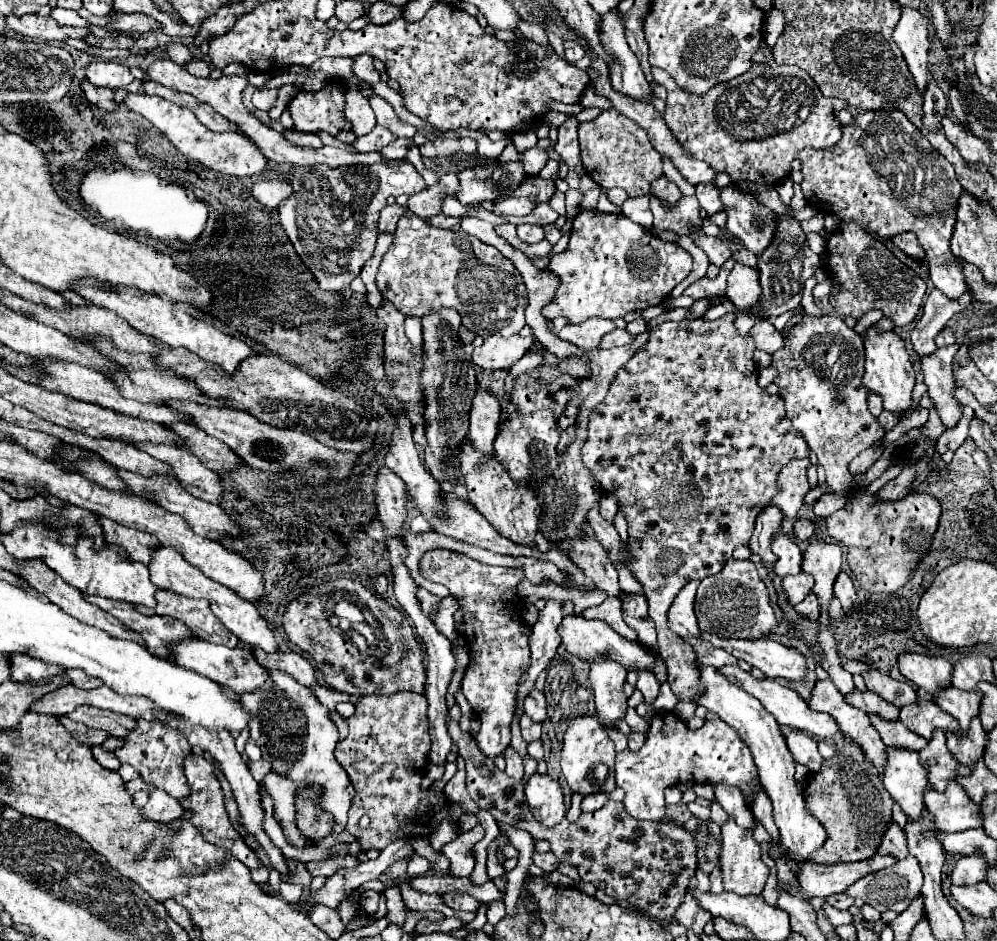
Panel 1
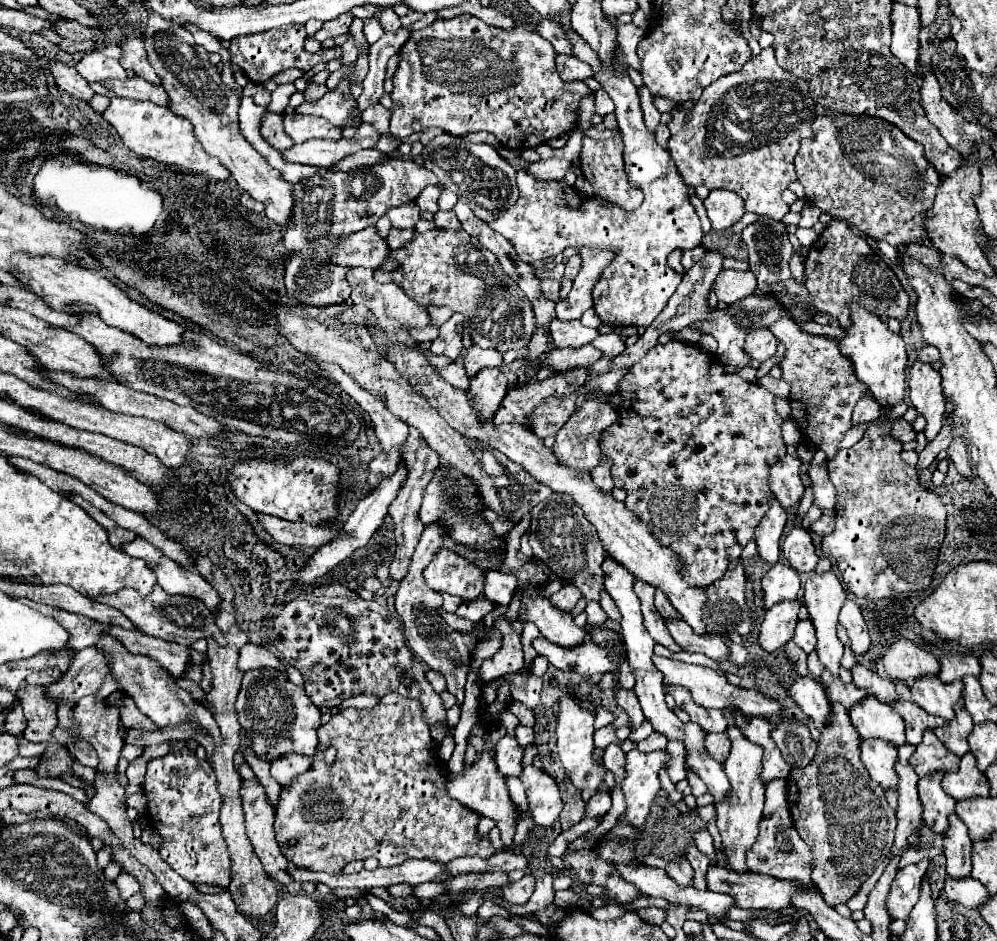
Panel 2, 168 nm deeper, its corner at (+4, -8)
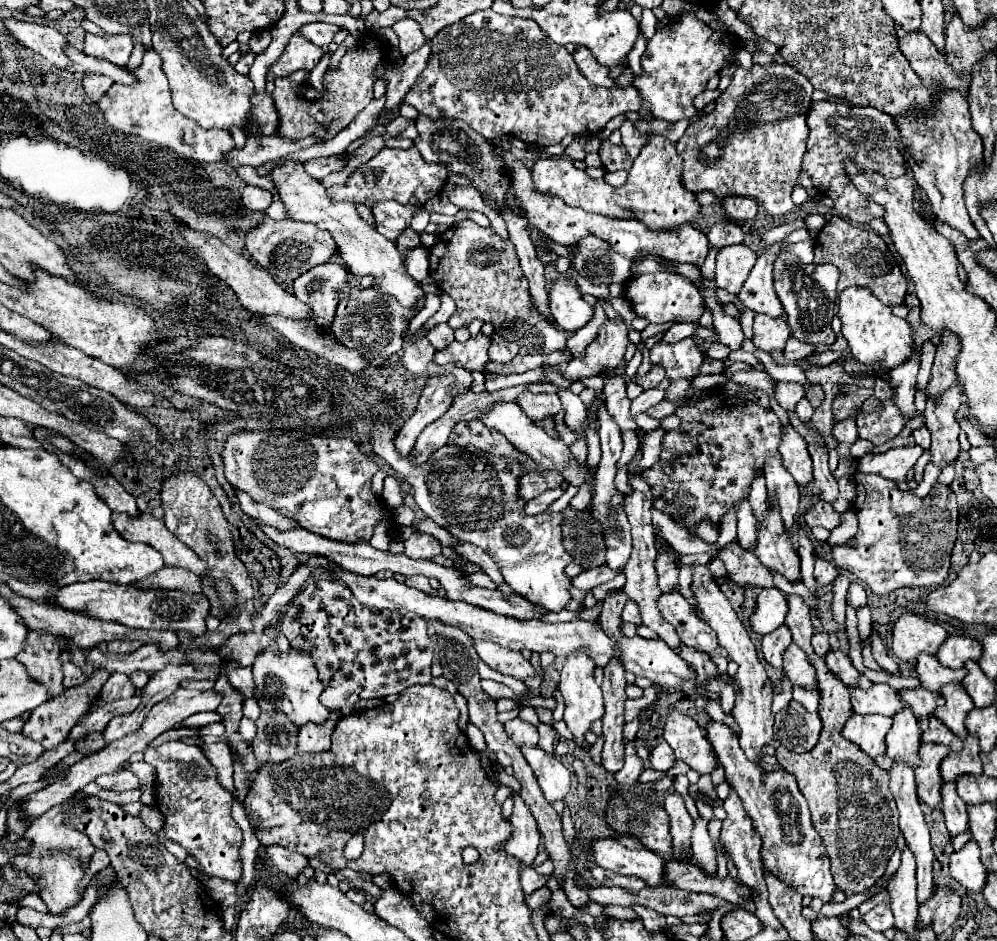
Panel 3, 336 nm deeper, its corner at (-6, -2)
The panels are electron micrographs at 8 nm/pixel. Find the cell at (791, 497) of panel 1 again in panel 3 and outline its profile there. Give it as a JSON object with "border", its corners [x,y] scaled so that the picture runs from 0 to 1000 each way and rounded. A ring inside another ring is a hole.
{"border":[[[796,454],[786,456],[786,464],[782,471],[782,484],[788,501],[798,509],[802,518],[814,513],[814,488],[810,481],[808,469],[796,458]]]}

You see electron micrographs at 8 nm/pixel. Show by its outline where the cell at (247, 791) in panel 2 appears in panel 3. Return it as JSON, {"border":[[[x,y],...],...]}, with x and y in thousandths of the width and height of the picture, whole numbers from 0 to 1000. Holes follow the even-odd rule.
{"border":[[[263,756],[257,766],[259,779],[253,787],[253,796],[259,809],[259,815],[269,811],[283,811],[297,802],[299,773],[285,764],[281,756]]]}

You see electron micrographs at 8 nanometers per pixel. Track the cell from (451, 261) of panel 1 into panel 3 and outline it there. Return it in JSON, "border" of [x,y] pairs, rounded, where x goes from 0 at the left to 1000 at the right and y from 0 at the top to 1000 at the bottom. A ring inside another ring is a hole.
{"border":[[[473,235],[453,239],[429,265],[429,275],[429,294],[457,320],[457,333],[449,341],[453,350],[463,348],[465,341],[483,339],[493,343],[499,356],[520,365],[534,377],[550,377],[568,369],[568,356],[538,330],[514,258],[504,256],[491,241],[481,241]]]}

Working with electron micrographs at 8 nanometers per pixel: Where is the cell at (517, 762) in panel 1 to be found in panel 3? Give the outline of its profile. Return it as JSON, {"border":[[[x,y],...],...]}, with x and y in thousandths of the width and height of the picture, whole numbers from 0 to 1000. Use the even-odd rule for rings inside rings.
{"border":[[[514,764],[508,770],[508,779],[510,783],[518,790],[518,794],[526,794],[526,792],[538,792],[540,790],[540,777],[538,773],[522,766],[522,764]]]}

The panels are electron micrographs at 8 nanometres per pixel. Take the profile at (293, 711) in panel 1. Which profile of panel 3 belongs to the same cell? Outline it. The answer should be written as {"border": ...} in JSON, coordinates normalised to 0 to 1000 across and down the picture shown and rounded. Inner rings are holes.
{"border":[[[291,690],[289,694],[273,694],[265,692],[257,698],[253,707],[255,717],[255,743],[263,751],[275,751],[283,756],[297,773],[303,773],[307,768],[327,768],[331,762],[331,753],[327,753],[321,745],[321,739],[325,734],[317,709],[309,694]]]}

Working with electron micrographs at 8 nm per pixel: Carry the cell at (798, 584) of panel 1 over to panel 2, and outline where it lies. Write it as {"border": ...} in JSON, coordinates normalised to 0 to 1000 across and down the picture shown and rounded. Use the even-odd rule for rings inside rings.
{"border":[[[790,639],[784,643],[776,643],[776,647],[768,651],[760,675],[760,685],[768,694],[776,694],[784,690],[794,679],[802,647],[804,645],[800,639]]]}

